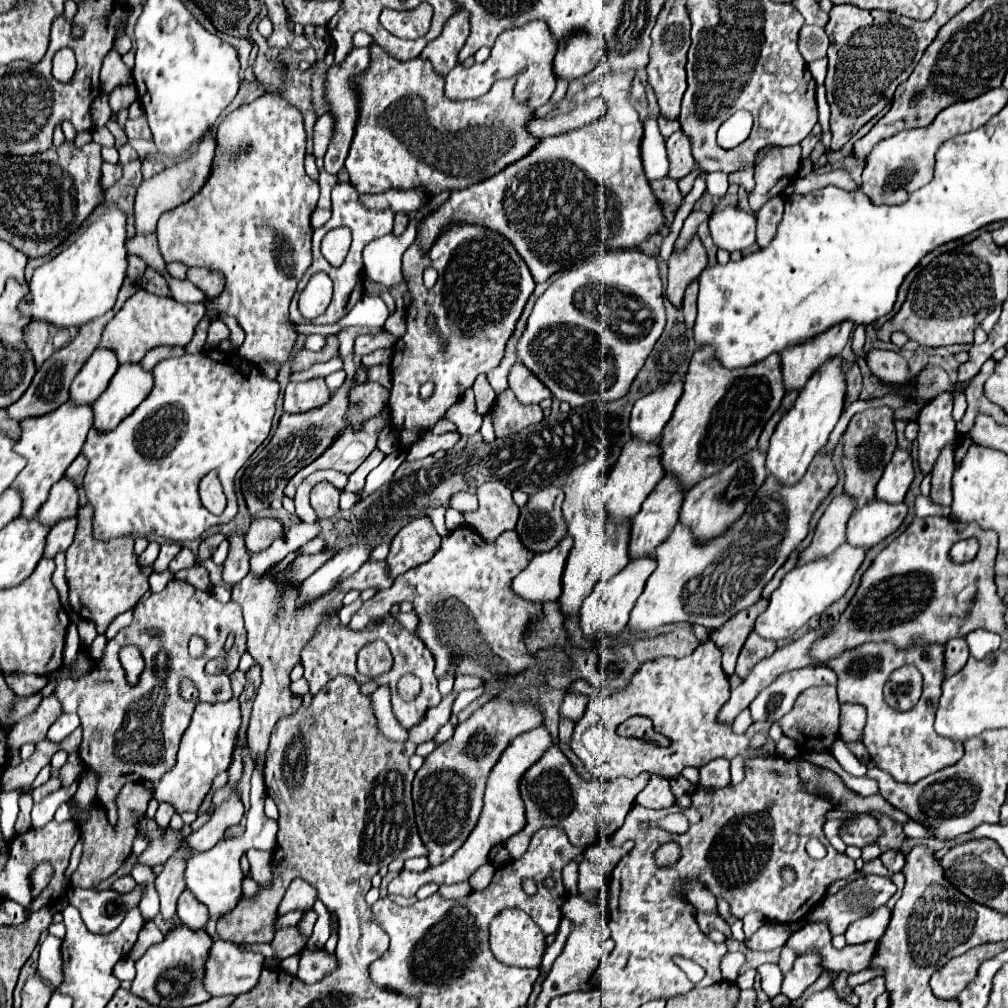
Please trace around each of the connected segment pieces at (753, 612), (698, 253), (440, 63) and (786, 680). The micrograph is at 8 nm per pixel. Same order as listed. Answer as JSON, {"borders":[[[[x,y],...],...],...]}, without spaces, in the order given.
{"borders":[[[[762,598],[754,606],[740,610],[736,616],[732,616],[722,628],[718,628],[718,632],[710,634],[710,640],[722,652],[722,668],[728,676],[734,674],[734,666],[736,666],[740,648],[746,642],[748,634],[752,632],[754,620],[758,618],[758,614],[762,614],[766,610],[766,606],[768,606],[768,600]]],[[[698,236],[692,240],[692,244],[686,250],[674,252],[670,256],[670,260],[668,260],[666,296],[676,308],[682,306],[686,286],[700,276],[700,272],[706,268],[706,262],[708,262],[706,250],[704,250]]],[[[456,12],[446,22],[442,34],[424,48],[420,58],[424,58],[424,60],[432,58],[434,70],[444,76],[458,64],[458,52],[462,50],[468,34],[470,34],[468,14],[466,12]]],[[[798,668],[792,672],[786,672],[778,676],[768,688],[764,688],[758,698],[750,704],[752,720],[780,720],[784,714],[790,712],[794,706],[798,694],[804,688],[810,686],[822,686],[822,684],[832,684],[836,686],[836,672],[832,668]]]]}

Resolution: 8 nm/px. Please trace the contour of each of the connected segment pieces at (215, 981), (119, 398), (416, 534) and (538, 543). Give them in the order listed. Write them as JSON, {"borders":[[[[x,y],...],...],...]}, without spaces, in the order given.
{"borders":[[[[214,940],[204,964],[204,988],[210,996],[238,996],[252,990],[264,966],[264,956]]],[[[124,364],[112,376],[104,394],[90,406],[94,412],[94,428],[110,432],[128,416],[152,388],[152,374],[140,364]]],[[[426,516],[408,522],[390,542],[390,552],[386,558],[390,576],[396,578],[412,566],[430,560],[438,546],[440,536]]],[[[548,486],[530,496],[516,524],[524,548],[530,552],[548,552],[566,536],[566,524],[560,512],[562,500],[564,492],[556,486]]]]}

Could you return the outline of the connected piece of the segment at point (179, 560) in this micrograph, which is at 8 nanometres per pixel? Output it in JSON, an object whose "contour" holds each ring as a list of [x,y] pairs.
{"contour":[[[182,548],[180,552],[178,552],[178,556],[172,560],[172,564],[170,564],[170,572],[172,574],[176,574],[178,570],[184,570],[184,568],[192,568],[196,564],[196,556],[194,556],[194,552],[190,550],[190,548]]]}

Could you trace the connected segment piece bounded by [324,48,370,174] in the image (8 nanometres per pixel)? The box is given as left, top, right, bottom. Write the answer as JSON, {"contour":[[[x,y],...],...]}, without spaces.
{"contour":[[[354,48],[344,58],[342,64],[332,64],[328,68],[328,72],[326,72],[324,102],[330,106],[330,114],[336,120],[332,140],[330,140],[330,146],[328,146],[326,156],[324,156],[324,170],[328,174],[338,174],[338,170],[344,166],[344,160],[346,160],[346,154],[348,154],[348,148],[350,148],[350,142],[352,142],[352,134],[354,134],[354,124],[356,124],[356,118],[358,118],[358,100],[356,100],[356,94],[354,94],[350,78],[356,76],[358,72],[362,72],[368,66],[368,60],[370,60],[368,48]]]}

